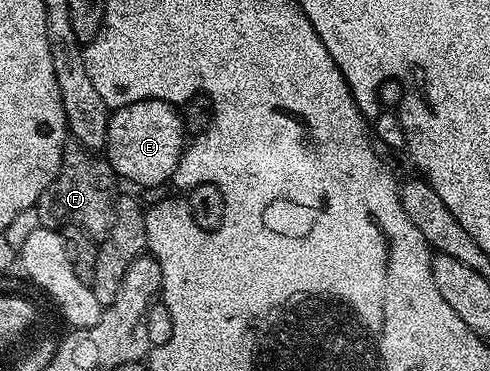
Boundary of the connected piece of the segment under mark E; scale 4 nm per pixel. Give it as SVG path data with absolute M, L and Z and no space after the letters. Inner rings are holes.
M140 100L127 106L117 107L111 113L104 157L123 183L131 182L132 185L138 186L137 188L166 186L169 178L178 174L182 152L187 145L188 133L183 126L183 115L175 103L164 100Z

